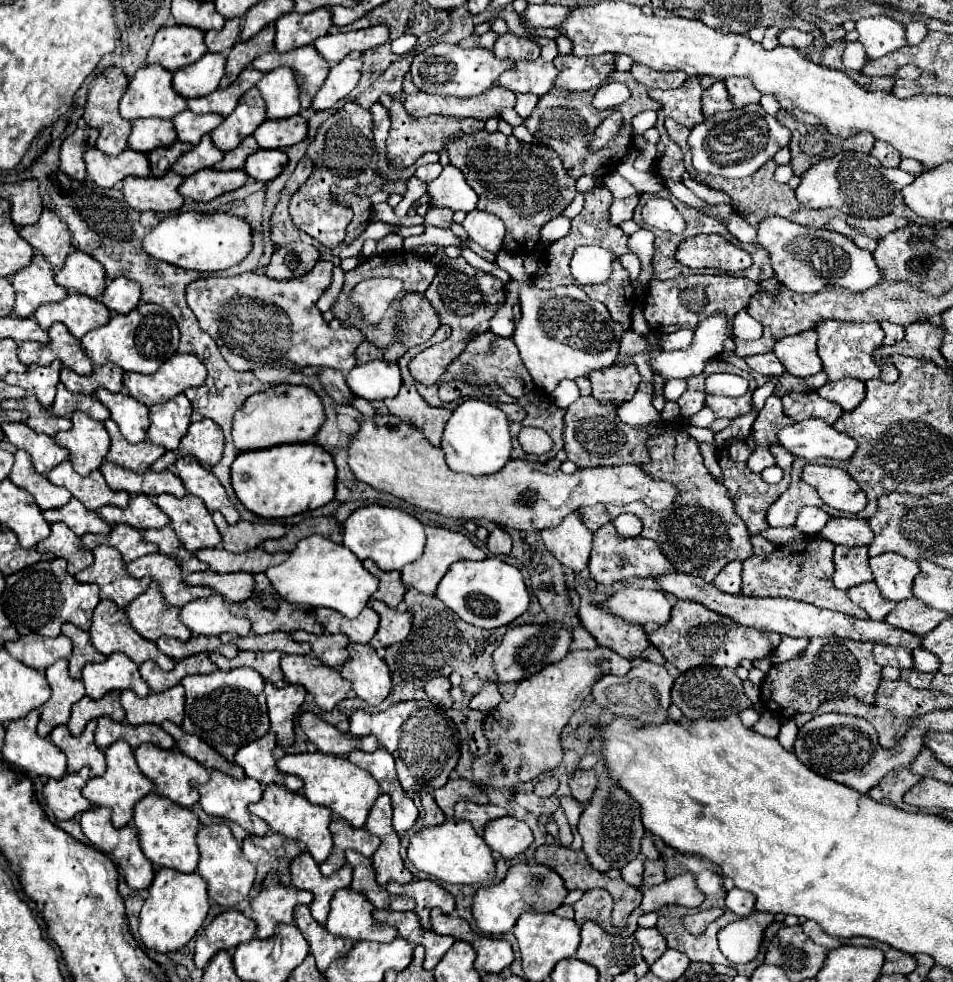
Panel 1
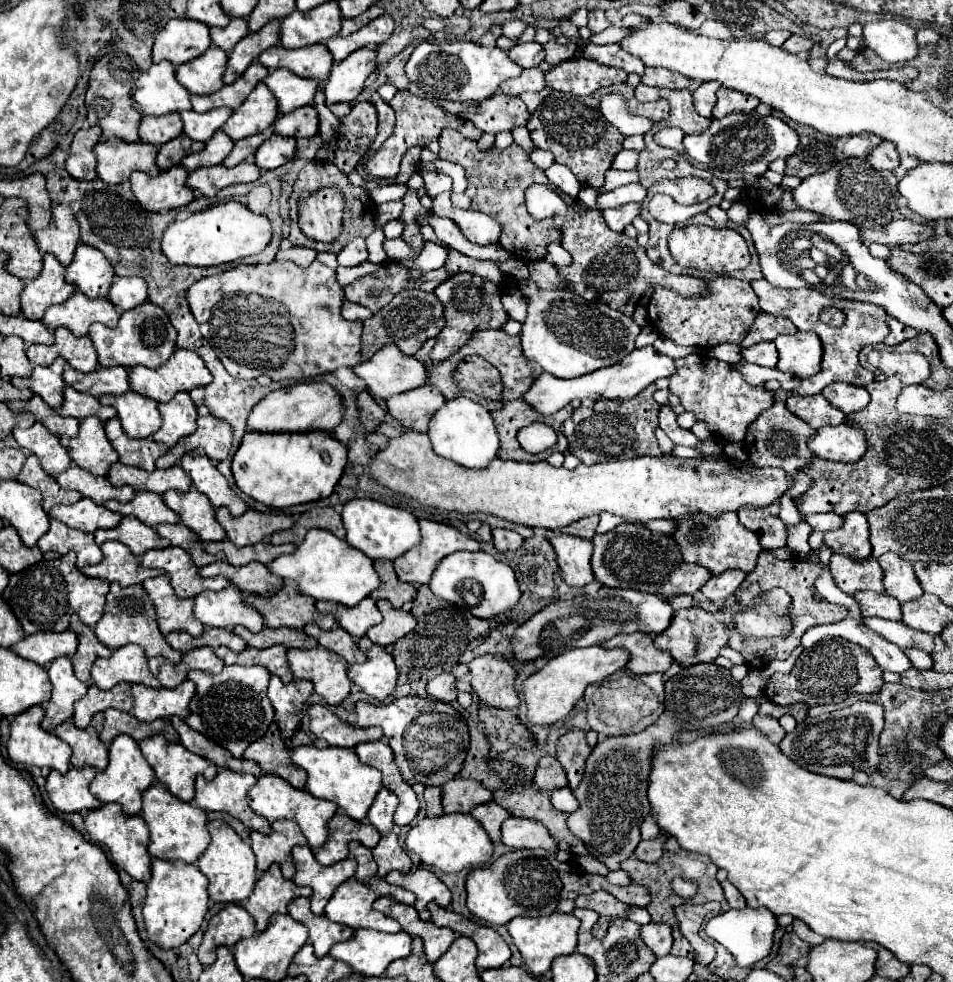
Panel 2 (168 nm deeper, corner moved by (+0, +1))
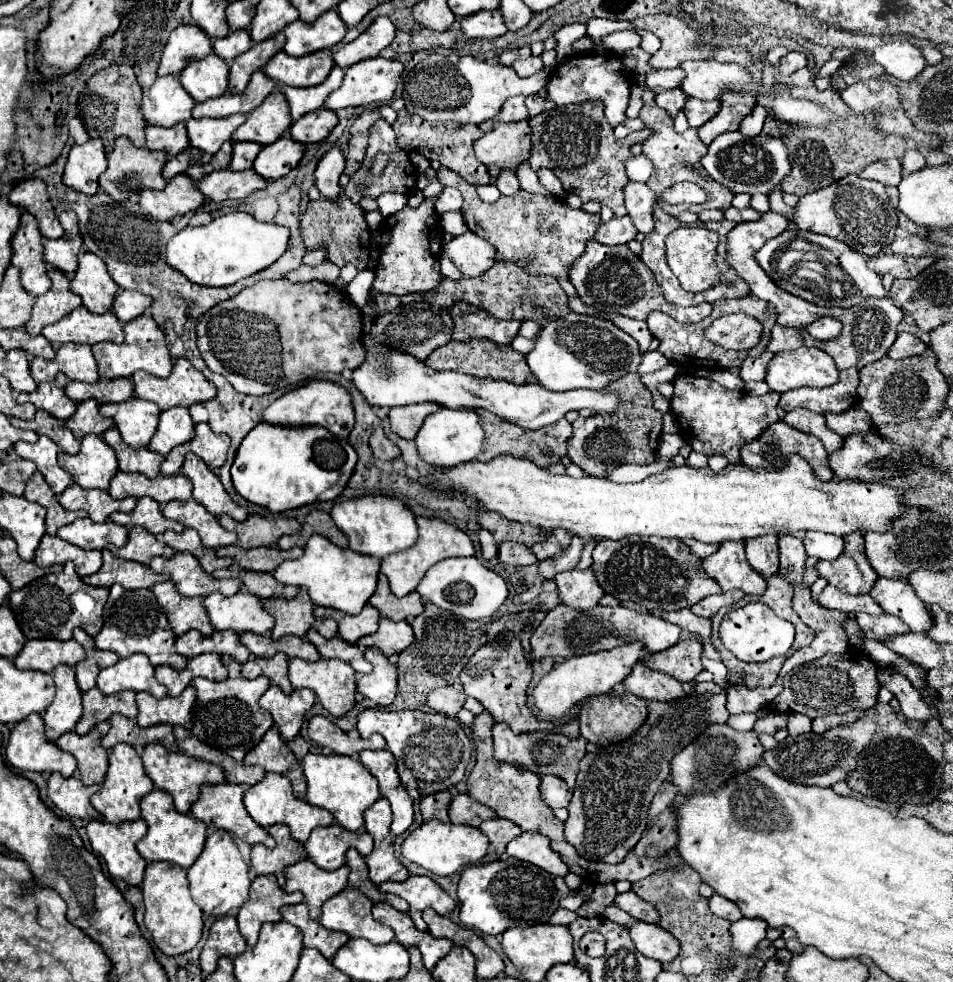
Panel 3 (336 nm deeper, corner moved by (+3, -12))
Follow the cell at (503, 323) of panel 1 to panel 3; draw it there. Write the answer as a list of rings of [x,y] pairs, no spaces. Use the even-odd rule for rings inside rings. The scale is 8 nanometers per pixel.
[[[517,336],[517,338],[511,342],[511,346],[513,346],[513,350],[517,350],[517,352],[521,352],[521,354],[529,354],[529,352],[535,348],[535,342],[533,342],[533,340],[527,340],[527,338],[523,338],[523,336]]]

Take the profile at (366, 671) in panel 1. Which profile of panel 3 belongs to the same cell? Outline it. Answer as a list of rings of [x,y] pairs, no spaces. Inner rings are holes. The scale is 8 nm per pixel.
[[[373,646],[365,650],[365,658],[373,664],[373,672],[359,678],[357,690],[375,704],[389,706],[397,694],[397,668],[383,656],[379,648]]]

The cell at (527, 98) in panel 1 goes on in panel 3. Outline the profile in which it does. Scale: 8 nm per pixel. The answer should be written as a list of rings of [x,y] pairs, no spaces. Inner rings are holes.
[[[533,94],[533,96],[525,98],[525,106],[527,106],[527,110],[529,110],[529,116],[533,118],[533,116],[541,114],[543,110],[547,110],[547,108],[549,108],[549,102],[547,102],[545,98],[541,98],[541,96]]]

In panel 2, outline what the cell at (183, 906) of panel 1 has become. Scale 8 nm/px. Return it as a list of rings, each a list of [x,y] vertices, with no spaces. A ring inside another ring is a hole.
[[[152,861],[152,879],[148,883],[148,897],[142,913],[146,921],[146,933],[152,943],[162,949],[172,949],[186,943],[202,925],[208,911],[208,877],[200,873],[196,865],[180,861]]]

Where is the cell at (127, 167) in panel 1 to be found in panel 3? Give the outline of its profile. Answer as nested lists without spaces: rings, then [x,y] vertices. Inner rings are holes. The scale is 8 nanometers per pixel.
[[[121,136],[115,140],[115,148],[113,152],[109,152],[109,166],[107,170],[101,174],[99,178],[99,186],[117,202],[127,200],[131,194],[141,192],[145,188],[151,190],[161,190],[165,188],[167,180],[161,176],[161,170],[167,162],[167,154],[165,152],[153,152],[149,148],[137,148],[133,146],[133,142],[127,136]]]

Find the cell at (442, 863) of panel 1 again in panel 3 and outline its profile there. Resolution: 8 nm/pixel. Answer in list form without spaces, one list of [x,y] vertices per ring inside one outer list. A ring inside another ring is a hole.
[[[427,820],[405,838],[403,856],[437,876],[451,876],[453,872],[465,866],[479,864],[481,858],[487,854],[487,844],[489,842],[479,828],[451,824],[451,822],[445,824],[441,820]]]

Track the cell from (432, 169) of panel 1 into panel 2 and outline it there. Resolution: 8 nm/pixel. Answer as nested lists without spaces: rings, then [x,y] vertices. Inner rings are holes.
[[[420,171],[420,175],[424,179],[426,193],[430,197],[436,197],[438,193],[452,189],[452,179],[448,175],[444,175],[444,173],[438,173],[438,171]]]

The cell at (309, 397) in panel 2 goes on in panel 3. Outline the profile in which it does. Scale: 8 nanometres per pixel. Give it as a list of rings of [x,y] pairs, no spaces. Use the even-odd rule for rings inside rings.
[[[311,380],[305,386],[299,386],[281,398],[277,398],[263,414],[263,422],[281,424],[281,426],[323,426],[335,436],[347,438],[355,424],[355,412],[349,392],[329,380]]]

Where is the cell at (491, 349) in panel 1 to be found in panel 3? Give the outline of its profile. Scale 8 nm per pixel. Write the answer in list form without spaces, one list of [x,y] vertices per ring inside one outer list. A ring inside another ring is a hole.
[[[451,340],[449,344],[437,348],[431,352],[431,356],[425,360],[427,366],[437,368],[437,370],[455,370],[478,378],[491,377],[494,380],[505,380],[513,384],[533,384],[537,378],[531,374],[525,356],[515,352],[511,346],[501,346],[493,344],[491,340],[467,340],[467,342],[455,342]]]

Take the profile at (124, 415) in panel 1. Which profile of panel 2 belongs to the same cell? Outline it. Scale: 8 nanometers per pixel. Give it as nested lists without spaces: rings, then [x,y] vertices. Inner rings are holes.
[[[126,391],[122,395],[102,395],[102,405],[112,405],[118,411],[118,419],[122,429],[132,439],[150,437],[160,429],[160,413],[156,409],[156,401],[142,397],[134,391]]]

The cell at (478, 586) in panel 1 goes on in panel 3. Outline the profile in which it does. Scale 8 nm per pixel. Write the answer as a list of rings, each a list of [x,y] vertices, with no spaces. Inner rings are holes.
[[[471,556],[471,558],[445,558],[445,560],[437,562],[423,576],[417,592],[443,610],[449,610],[449,612],[463,616],[463,618],[469,618],[469,620],[479,620],[479,618],[489,618],[499,610],[499,606],[507,598],[507,584],[499,574],[485,568],[475,556]]]

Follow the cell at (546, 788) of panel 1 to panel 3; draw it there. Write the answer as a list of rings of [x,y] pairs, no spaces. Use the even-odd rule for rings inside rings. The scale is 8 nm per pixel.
[[[543,776],[541,796],[543,796],[545,804],[549,804],[551,808],[567,808],[569,800],[571,800],[571,790],[567,788],[567,784],[561,778]]]

